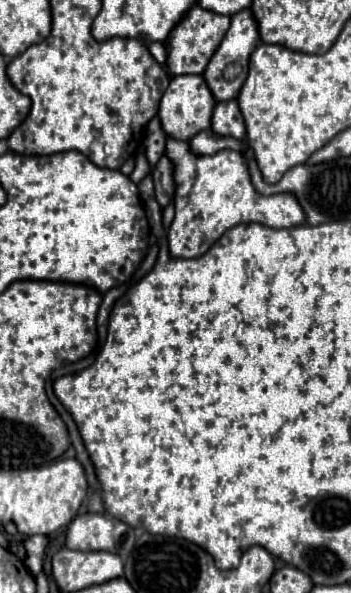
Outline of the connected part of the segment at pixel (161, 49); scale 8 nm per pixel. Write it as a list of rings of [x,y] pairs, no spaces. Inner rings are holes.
[[[151,42],[146,46],[151,55],[157,60],[157,62],[166,68],[167,50],[165,45],[160,42]]]

